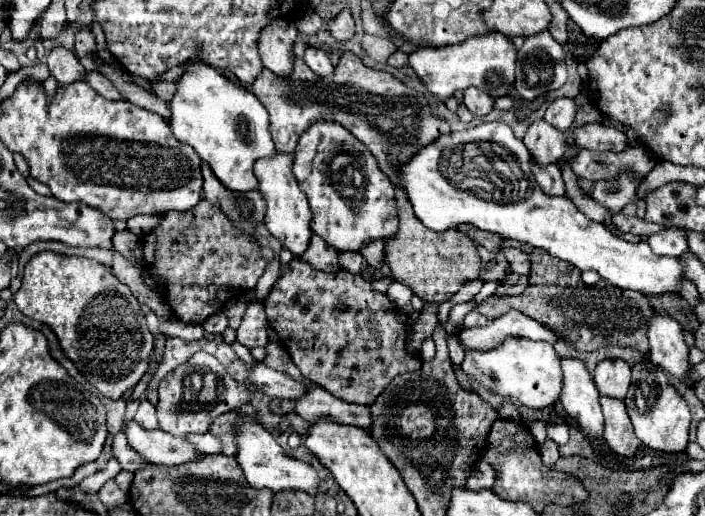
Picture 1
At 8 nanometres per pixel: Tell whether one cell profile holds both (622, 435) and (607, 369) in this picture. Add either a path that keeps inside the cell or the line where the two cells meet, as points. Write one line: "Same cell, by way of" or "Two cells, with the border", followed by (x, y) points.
Two cells, with the border (601, 395), (609, 397), (613, 396), (614, 398), (623, 399)

